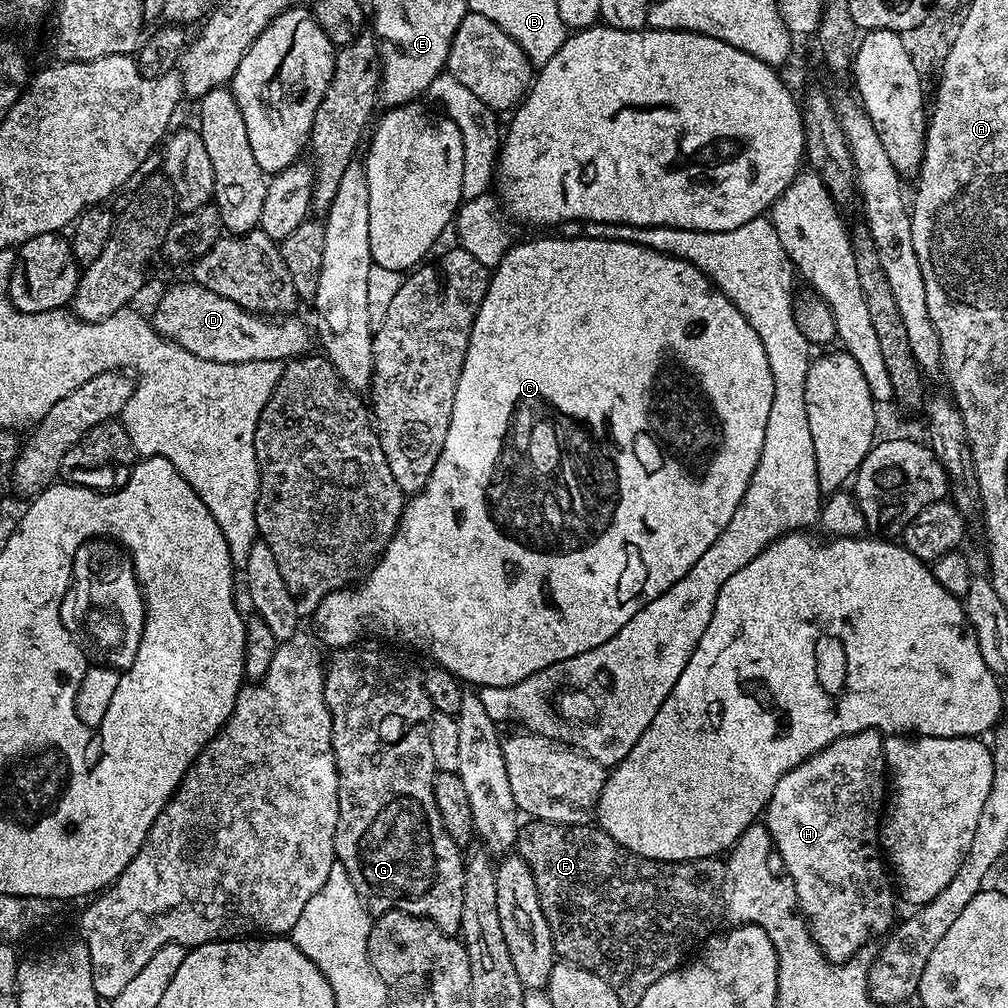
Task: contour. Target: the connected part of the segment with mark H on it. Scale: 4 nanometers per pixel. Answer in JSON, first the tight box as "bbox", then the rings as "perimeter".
{"bbox":[762,730,898,964],"perimeter":[[[873,730],[871,732],[859,732],[853,736],[838,738],[834,742],[830,742],[830,746],[826,746],[818,754],[806,758],[801,764],[791,768],[787,774],[780,779],[778,786],[774,786],[774,794],[770,794],[770,802],[762,816],[763,823],[766,825],[768,832],[772,835],[774,848],[781,854],[782,862],[785,863],[784,871],[787,879],[792,881],[792,885],[796,891],[796,902],[800,910],[800,915],[804,917],[808,925],[808,932],[814,938],[814,942],[822,950],[824,957],[834,964],[845,964],[846,961],[852,956],[855,956],[857,952],[867,949],[869,947],[868,943],[870,943],[875,936],[881,935],[880,937],[883,937],[894,924],[892,915],[896,912],[898,896],[894,891],[893,881],[886,871],[886,864],[882,859],[882,849],[880,846],[880,821],[882,819],[882,809],[885,803],[886,769],[884,766],[884,741],[881,733]]]}

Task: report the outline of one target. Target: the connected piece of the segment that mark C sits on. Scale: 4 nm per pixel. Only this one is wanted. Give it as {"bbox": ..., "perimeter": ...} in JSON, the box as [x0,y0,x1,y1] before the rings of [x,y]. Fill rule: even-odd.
{"bbox":[314,234,773,688],"perimeter":[[[559,234],[548,236],[545,240],[528,240],[525,244],[513,243],[504,257],[495,268],[491,269],[488,289],[480,303],[478,314],[472,323],[472,333],[468,343],[468,353],[464,359],[464,369],[458,382],[458,390],[454,394],[454,410],[450,418],[450,426],[446,430],[446,442],[442,446],[442,454],[438,454],[438,462],[426,482],[426,486],[419,494],[413,495],[410,502],[404,505],[404,515],[400,525],[396,527],[396,535],[388,543],[388,548],[383,556],[376,561],[375,568],[364,577],[359,586],[349,587],[347,590],[331,592],[322,598],[318,610],[314,613],[316,620],[316,632],[320,635],[321,645],[329,644],[329,649],[347,648],[355,645],[360,636],[360,631],[365,628],[376,636],[385,636],[396,644],[405,644],[416,652],[425,652],[433,665],[450,670],[460,681],[468,686],[480,688],[495,688],[506,686],[511,688],[518,682],[522,682],[535,672],[541,672],[544,668],[550,668],[553,664],[560,664],[563,660],[574,658],[586,650],[594,650],[602,646],[642,606],[654,602],[666,590],[676,588],[679,580],[684,575],[687,577],[692,572],[694,562],[714,546],[718,534],[726,530],[730,518],[734,518],[734,510],[740,507],[742,498],[748,489],[750,478],[758,466],[758,458],[762,454],[762,442],[766,436],[766,422],[770,418],[770,402],[773,398],[773,378],[770,374],[769,362],[758,334],[750,322],[735,308],[735,306],[719,291],[713,287],[712,281],[699,271],[690,261],[679,260],[676,256],[666,256],[662,252],[656,252],[641,244],[630,242],[614,242],[599,240],[584,235],[578,238],[564,238]]]}

